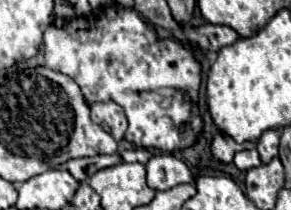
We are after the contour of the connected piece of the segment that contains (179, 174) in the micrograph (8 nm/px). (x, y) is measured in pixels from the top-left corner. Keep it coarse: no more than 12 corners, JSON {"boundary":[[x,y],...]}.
{"boundary":[[174,155],[146,163],[148,185],[156,191],[194,183],[188,165]]}

